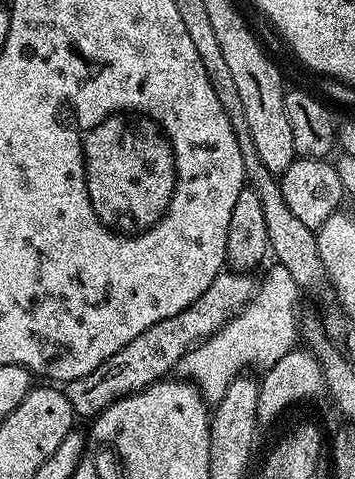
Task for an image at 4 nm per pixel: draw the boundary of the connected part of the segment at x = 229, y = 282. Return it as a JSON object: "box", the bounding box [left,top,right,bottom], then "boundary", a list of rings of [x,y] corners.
{"box":[65,271,257,419],"boundary":[[[224,271],[215,276],[213,283],[185,311],[173,315],[169,319],[161,319],[161,323],[153,323],[137,339],[133,339],[121,351],[117,351],[101,367],[89,371],[89,375],[81,375],[81,379],[66,382],[65,392],[73,411],[80,418],[94,419],[100,413],[131,393],[148,389],[156,381],[162,381],[167,373],[178,366],[179,361],[190,349],[195,348],[207,338],[213,336],[220,327],[227,324],[239,310],[244,309],[257,288],[256,278],[243,271]]]}

